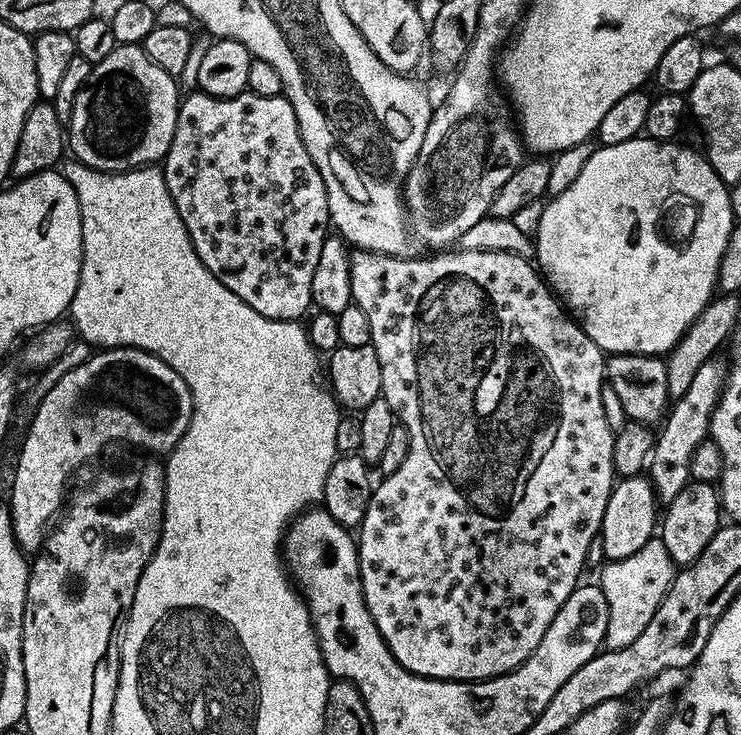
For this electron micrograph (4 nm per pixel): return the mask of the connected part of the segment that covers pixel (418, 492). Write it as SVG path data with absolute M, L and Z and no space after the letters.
M359 250L351 253L350 262L350 290L352 291L352 303L357 304L366 314L370 322L370 334L372 335L372 348L378 354L378 366L382 366L382 390L380 395L390 406L392 415L403 428L408 431L408 457L394 474L383 477L373 487L372 497L366 510L366 518L360 523L358 529L358 547L360 549L360 573L362 574L362 590L366 598L366 606L370 610L370 618L374 618L374 626L378 626L378 634L386 642L390 654L408 672L415 676L429 676L431 680L489 680L491 676L501 676L510 670L514 670L522 662L526 662L538 650L542 642L542 634L550 630L550 622L562 610L566 598L578 587L580 575L586 572L586 552L594 536L600 534L602 518L606 514L606 502L610 502L612 485L618 479L618 473L614 466L614 442L616 441L614 430L610 422L606 422L606 410L602 410L602 390L606 386L606 356L600 347L584 333L583 327L566 311L563 304L554 295L551 288L544 283L543 276L531 263L528 264L523 255L515 252L487 252L486 250L444 250L439 254L428 254L421 260L408 260L407 255L387 256L377 252L362 252Z

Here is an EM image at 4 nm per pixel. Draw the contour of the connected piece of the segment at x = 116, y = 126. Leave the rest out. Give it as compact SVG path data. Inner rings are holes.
M139 43L117 44L114 50L110 50L110 54L106 54L106 58L102 58L102 62L92 65L92 73L88 75L88 81L85 82L84 89L74 98L72 116L66 122L67 147L75 159L82 161L86 166L97 168L103 172L129 172L131 168L155 165L157 162L163 161L164 155L170 150L170 142L174 142L174 130L178 122L181 99L182 92L178 87L177 77L172 76L166 70L162 70L162 66L158 66L158 62L154 62L144 53L144 49Z

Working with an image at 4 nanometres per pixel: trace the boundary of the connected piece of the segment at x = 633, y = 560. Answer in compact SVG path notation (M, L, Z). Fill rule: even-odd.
M653 538L638 550L638 554L630 554L630 558L614 560L603 565L598 583L606 594L608 603L608 625L606 626L606 644L608 648L630 646L642 630L650 623L650 618L664 601L668 588L678 571L672 563L666 546L658 538Z

